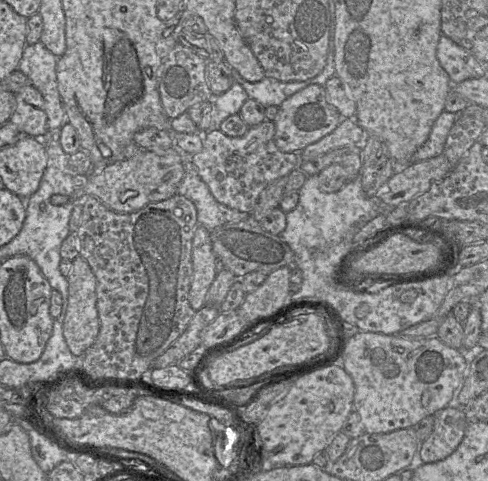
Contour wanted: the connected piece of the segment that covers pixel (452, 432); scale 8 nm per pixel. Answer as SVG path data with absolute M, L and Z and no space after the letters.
M445 407L433 416L433 431L420 444L420 458L423 463L441 461L452 454L461 443L468 426L462 407Z

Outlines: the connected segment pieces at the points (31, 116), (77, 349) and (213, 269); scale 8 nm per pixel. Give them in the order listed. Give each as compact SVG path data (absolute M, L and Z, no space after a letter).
M29 85L15 93L16 108L9 119L23 136L45 139L48 132L48 119L45 101L41 93Z
M78 256L72 261L72 270L67 279L68 305L63 323L63 335L70 352L77 358L81 358L94 343L100 329L96 307L96 278L87 261Z
M199 225L192 240L193 270L189 290L189 303L195 312L206 304L207 292L217 275L217 264L209 231Z

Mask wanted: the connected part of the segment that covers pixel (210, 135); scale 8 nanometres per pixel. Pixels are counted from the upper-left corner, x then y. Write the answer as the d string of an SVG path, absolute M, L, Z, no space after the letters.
M265 119L260 124L249 127L241 137L227 136L220 129L201 133L203 133L202 150L189 156L214 198L221 204L240 212L250 214L261 192L300 164L299 153L283 152L276 146L273 121Z

